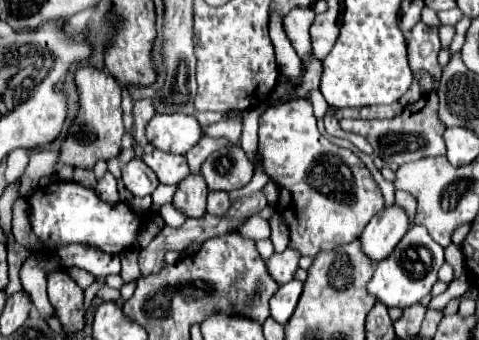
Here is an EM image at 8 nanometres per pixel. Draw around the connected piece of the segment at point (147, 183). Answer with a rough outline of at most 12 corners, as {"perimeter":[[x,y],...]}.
{"perimeter":[[141,158],[123,166],[133,196],[151,196],[157,176]]}

